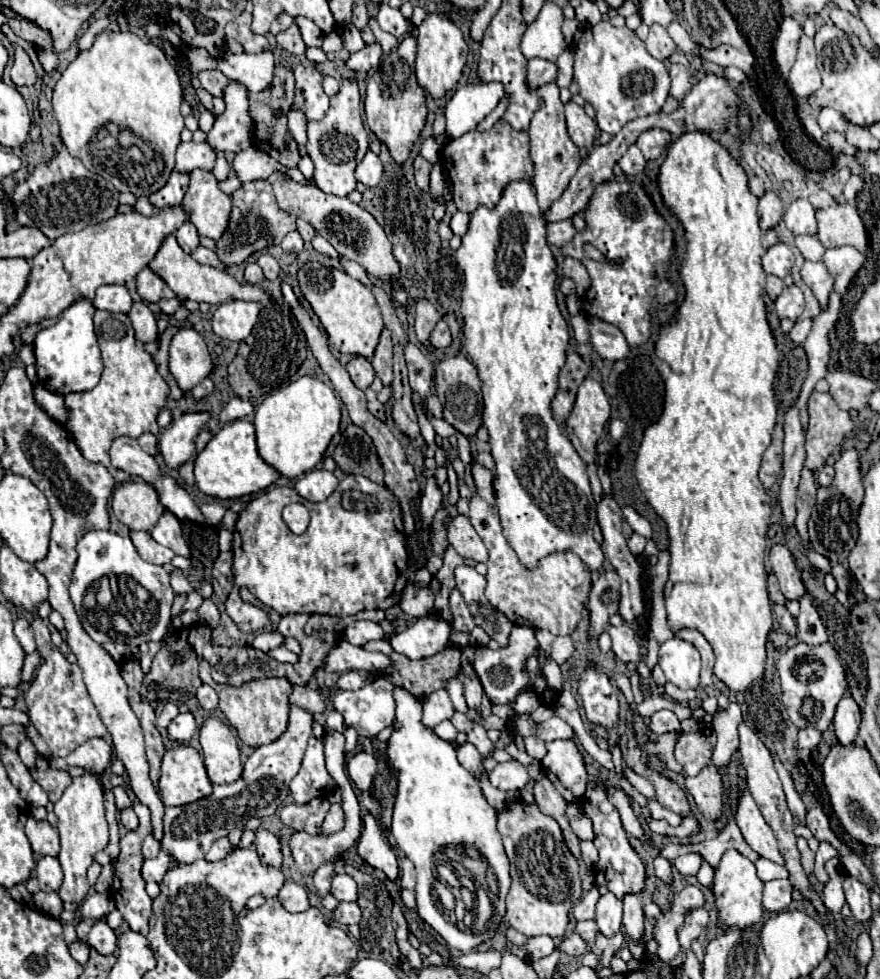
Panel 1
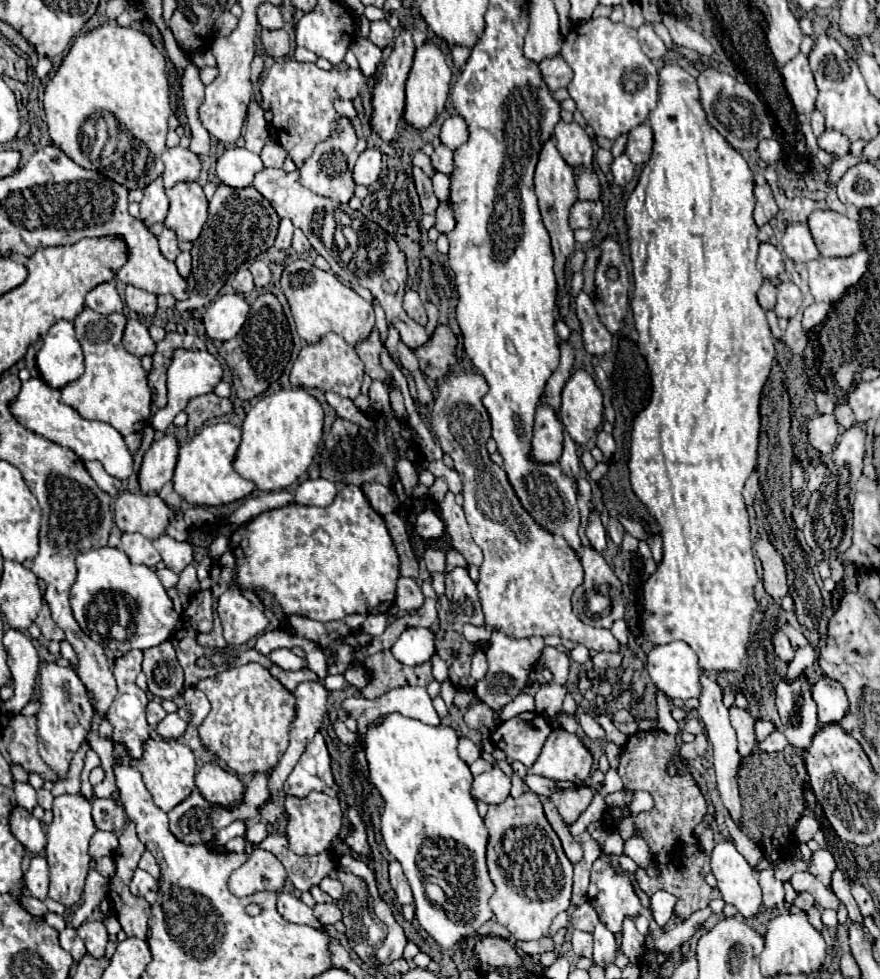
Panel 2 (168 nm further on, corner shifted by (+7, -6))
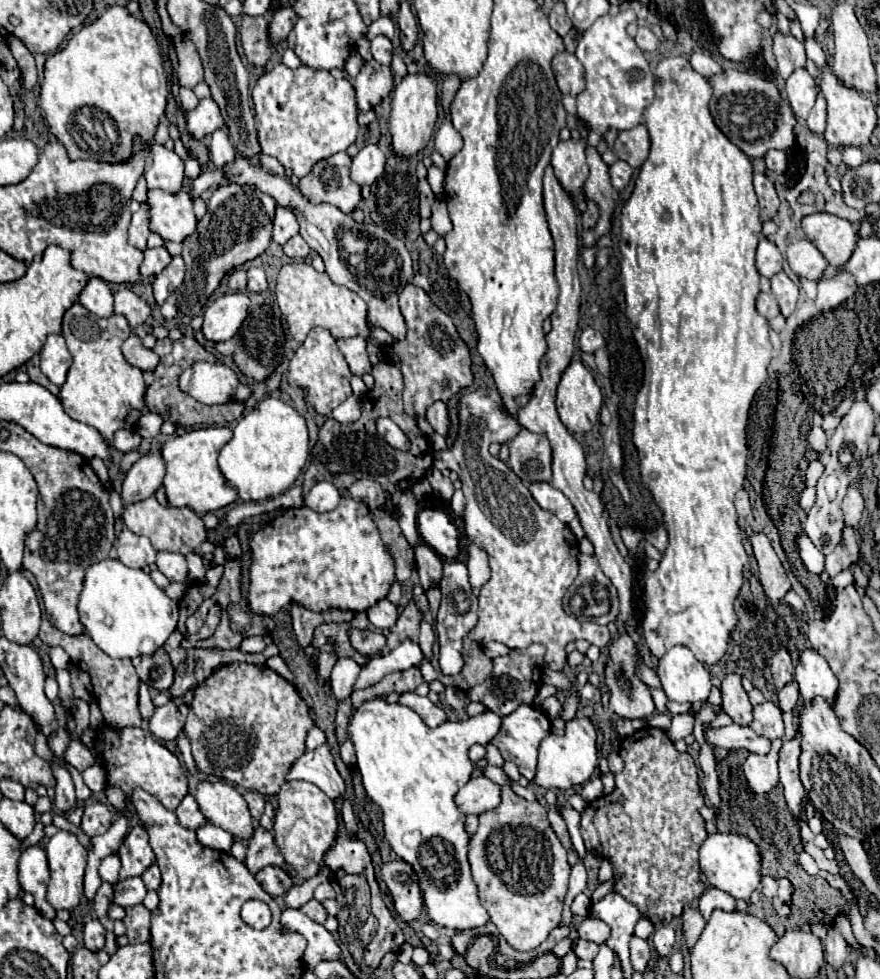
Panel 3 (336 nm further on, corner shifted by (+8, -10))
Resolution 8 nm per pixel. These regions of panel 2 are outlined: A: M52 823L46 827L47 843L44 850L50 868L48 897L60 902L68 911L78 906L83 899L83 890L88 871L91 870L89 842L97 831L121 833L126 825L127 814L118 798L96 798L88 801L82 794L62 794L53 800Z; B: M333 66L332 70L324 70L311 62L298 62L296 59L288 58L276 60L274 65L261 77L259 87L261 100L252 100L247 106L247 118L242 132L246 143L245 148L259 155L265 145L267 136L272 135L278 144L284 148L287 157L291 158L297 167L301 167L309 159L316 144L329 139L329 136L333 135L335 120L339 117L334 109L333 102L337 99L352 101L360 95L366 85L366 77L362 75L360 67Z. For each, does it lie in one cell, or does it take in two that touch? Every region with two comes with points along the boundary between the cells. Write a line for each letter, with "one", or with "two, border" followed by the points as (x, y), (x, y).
A: two, border (91, 801), (91, 818), (97, 830)
B: two, border (261, 100), (261, 108), (269, 134)

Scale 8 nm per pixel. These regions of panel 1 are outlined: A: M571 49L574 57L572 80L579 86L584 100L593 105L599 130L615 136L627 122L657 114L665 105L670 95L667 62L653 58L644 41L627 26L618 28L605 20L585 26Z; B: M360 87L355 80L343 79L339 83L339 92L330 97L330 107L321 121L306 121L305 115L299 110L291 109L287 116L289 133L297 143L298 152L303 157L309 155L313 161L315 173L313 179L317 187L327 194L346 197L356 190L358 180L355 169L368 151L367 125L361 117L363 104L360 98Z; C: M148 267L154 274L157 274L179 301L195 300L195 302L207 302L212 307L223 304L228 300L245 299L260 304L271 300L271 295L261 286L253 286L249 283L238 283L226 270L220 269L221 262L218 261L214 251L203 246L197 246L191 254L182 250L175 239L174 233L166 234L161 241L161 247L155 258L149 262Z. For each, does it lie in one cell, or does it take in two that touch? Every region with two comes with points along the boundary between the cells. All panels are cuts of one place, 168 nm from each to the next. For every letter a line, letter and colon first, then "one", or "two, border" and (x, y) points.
A: one
B: two, border (308, 121), (306, 124), (307, 140), (305, 145), (308, 154)
C: two, border (190, 254), (199, 263), (219, 268)

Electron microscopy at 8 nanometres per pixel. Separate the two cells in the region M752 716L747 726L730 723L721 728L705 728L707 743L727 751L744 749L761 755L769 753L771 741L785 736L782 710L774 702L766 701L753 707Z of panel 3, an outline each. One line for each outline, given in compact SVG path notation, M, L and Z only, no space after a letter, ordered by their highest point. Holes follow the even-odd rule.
M766 701L763 704L754 706L752 709L753 719L749 728L762 738L769 741L782 738L784 739L784 723L782 710L774 702Z
M730 723L721 728L705 728L704 736L711 747L720 746L727 751L744 749L749 753L763 755L769 753L771 747L771 741L757 736L749 725Z

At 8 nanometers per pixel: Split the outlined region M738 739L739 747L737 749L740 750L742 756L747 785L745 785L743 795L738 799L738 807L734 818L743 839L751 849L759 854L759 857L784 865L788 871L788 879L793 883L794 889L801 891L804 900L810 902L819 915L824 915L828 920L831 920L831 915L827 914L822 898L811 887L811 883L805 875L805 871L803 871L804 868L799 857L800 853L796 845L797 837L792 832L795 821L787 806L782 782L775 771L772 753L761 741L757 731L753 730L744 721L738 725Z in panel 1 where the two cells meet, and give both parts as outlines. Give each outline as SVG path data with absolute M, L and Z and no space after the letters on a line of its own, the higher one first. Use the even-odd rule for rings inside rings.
M744 721L738 725L738 739L739 747L737 749L740 750L742 756L742 765L746 773L746 782L749 791L753 799L755 799L759 811L763 814L763 818L771 826L773 833L776 834L780 854L785 859L784 866L788 871L788 879L793 883L794 889L801 891L804 900L810 902L819 915L824 915L828 920L831 920L831 915L827 914L826 906L824 906L822 898L811 887L811 883L805 875L805 871L803 871L804 868L801 865L799 857L800 853L796 845L797 837L792 832L795 821L793 814L791 814L787 806L787 799L785 797L785 791L782 788L782 782L775 771L772 753L761 741L760 735L757 735L757 731L753 730Z
M745 785L743 795L738 799L734 818L743 839L751 849L759 854L759 857L784 865L785 859L780 854L776 834L763 818L755 799L751 796L748 785Z

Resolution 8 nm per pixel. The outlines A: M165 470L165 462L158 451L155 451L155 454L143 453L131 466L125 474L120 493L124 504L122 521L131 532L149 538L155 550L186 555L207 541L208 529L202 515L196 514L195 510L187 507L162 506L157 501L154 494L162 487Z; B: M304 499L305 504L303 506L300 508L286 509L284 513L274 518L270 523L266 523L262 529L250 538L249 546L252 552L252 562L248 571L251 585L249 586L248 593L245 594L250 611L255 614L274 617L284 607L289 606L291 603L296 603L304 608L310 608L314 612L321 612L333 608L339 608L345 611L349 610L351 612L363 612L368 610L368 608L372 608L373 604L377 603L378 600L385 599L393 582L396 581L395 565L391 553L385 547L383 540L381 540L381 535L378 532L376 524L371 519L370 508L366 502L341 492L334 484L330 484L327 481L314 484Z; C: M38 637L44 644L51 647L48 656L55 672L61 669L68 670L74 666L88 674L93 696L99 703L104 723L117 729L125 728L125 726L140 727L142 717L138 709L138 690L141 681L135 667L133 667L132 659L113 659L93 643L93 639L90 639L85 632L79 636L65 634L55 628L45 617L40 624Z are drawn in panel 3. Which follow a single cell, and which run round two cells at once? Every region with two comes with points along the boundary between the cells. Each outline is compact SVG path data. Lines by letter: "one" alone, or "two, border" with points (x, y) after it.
A: two, border (153, 496), (151, 495), (124, 506)
B: two, border (343, 493), (338, 504), (330, 511), (314, 511), (310, 507), (304, 506)
C: two, border (51, 647), (58, 645), (66, 653), (73, 665)

